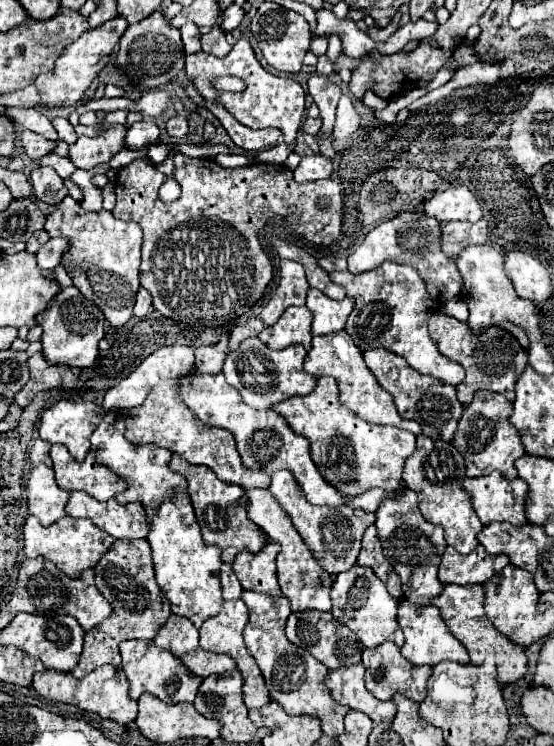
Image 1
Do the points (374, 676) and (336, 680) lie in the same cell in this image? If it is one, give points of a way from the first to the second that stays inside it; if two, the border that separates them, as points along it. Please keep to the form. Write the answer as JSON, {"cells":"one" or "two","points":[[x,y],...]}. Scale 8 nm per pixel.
{"cells":"two","points":[[362,663],[366,669],[364,678],[367,689],[377,699],[379,699],[379,701],[392,700]]}

